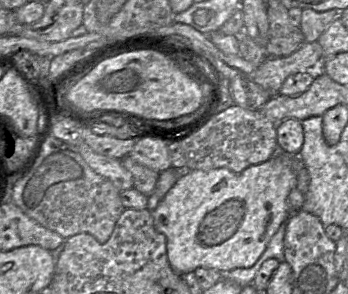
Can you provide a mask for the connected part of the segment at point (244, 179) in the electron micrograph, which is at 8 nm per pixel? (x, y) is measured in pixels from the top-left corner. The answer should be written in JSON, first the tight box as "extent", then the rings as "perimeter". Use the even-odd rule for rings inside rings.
{"extent":[151,155,297,275],"perimeter":[[[274,155],[269,160],[251,165],[240,173],[227,168],[185,170],[151,210],[155,229],[166,237],[167,258],[179,275],[195,269],[210,268],[221,273],[253,266],[265,251],[272,236],[291,215],[288,195],[297,186],[291,160],[285,155]]]}

